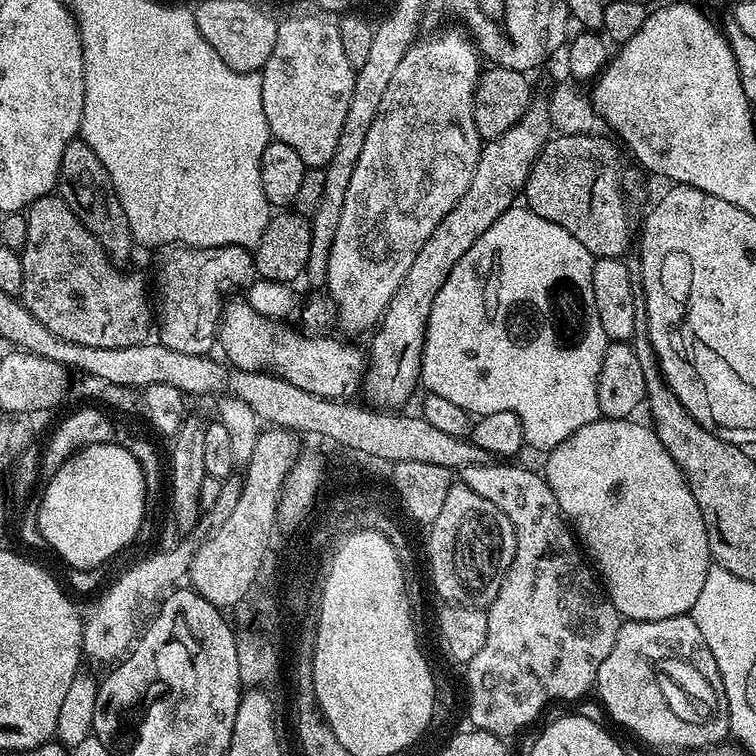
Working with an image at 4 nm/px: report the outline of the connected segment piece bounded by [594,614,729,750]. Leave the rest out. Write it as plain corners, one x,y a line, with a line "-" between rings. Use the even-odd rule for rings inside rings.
691,615
662,618
658,622
638,622
624,620
618,630
618,638
614,638
614,647
602,666
598,666
598,674
594,685
595,695
600,695
604,708
624,728
629,728
637,741
645,745
653,744
656,748
709,748
711,744
719,744
729,735
728,718
722,720
686,720
682,718
668,702
660,680
670,680
676,688
678,682
666,672
666,662
682,662
694,668
708,684
716,688
722,686
722,674
718,674
718,662
714,662
714,654
710,654
710,646
690,648
686,644
706,644
702,638
702,630
694,626

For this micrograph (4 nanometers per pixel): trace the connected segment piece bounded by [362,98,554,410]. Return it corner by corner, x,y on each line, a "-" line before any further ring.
536,98
506,134
481,147
478,166
474,169
474,178
470,178
470,186
466,186
466,194
462,194
454,210
438,222
438,230
426,238
422,250
418,250
418,258
414,258
410,270
406,270
402,286
394,290
394,298
390,298
378,330
371,333
372,352
370,348
370,363
364,374
362,392
373,400
373,405
384,410
399,409
399,404
411,398
416,384
418,388
426,326
430,322
434,298
438,290
442,290
442,282
450,278
450,270
458,266
458,258
462,258
462,254
466,254
466,250
470,250
470,246
474,246
474,242
478,242
478,238
482,238
482,234
486,234
486,230
521,199
530,170
553,135
548,101

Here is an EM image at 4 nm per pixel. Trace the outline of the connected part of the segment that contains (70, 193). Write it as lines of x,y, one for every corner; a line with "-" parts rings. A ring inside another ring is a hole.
75,139
68,143
66,150
62,150
62,162
58,166
58,195
60,199
74,210
78,222
98,238
102,250
118,266
127,265
132,256
134,241
130,222
126,218
126,210
122,210
122,202
118,202
118,194
114,190
114,182
110,182
110,174
106,174
106,166
98,162
98,154
86,146
82,139

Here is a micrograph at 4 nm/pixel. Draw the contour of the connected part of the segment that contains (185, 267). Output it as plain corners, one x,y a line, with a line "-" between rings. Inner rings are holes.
164,245
153,253
154,278
156,280
156,296
154,292
154,326
157,341
170,350
182,354
209,355
215,347
219,325
222,320
224,294
246,285
255,277
255,257
242,246
224,246
214,248
186,247
184,245

